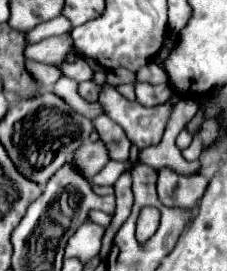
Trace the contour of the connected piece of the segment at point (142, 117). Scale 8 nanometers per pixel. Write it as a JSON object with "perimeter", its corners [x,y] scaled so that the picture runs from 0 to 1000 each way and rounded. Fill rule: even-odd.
{"perimeter":[[[449,258],[414,266],[405,303],[449,317],[441,376],[449,376],[458,406],[467,406],[467,421],[546,472],[564,509],[617,554],[705,524],[705,509],[722,494],[722,472],[731,472],[731,443],[749,428],[749,406],[793,369],[784,354],[758,354],[749,384],[634,399],[608,376],[555,369],[502,317],[485,317],[476,295],[467,295],[467,266],[449,266]]]}

